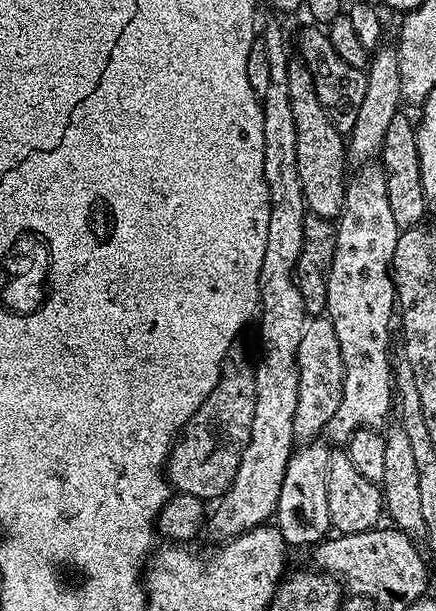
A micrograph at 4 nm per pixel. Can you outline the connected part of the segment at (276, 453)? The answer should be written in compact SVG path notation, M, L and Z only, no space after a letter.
M269 21L264 28L262 25L261 39L265 42L265 54L269 61L269 90L265 90L261 98L265 122L265 184L269 190L269 238L265 241L265 258L261 262L259 279L261 307L257 313L257 324L259 320L260 352L255 364L255 405L249 442L245 446L245 454L241 454L241 466L237 466L237 474L229 490L219 497L214 505L215 513L212 511L209 516L209 528L211 524L212 530L223 536L219 538L240 536L243 532L266 525L275 515L277 498L281 498L281 482L285 482L285 470L296 443L293 414L297 412L299 368L295 365L295 355L309 319L305 304L301 302L301 290L295 285L294 274L297 258L301 254L301 242L305 240L305 218L309 213L301 190L301 174L297 174L297 125L293 123L293 106L289 106L291 60L287 56L287 44L283 41L283 28L277 21Z

